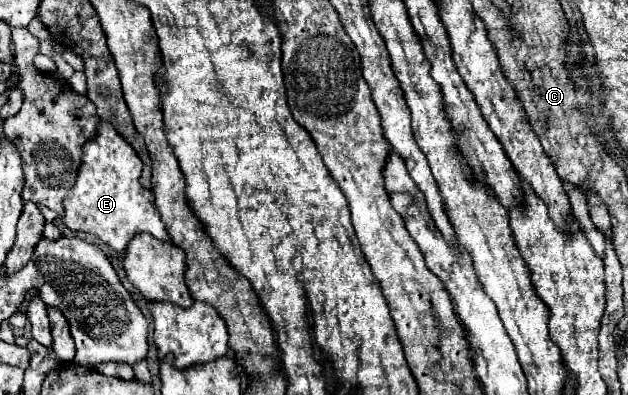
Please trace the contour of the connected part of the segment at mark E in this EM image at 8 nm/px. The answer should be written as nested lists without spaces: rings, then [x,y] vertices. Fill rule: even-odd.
[[[100,122],[96,138],[86,142],[86,146],[84,146],[84,156],[82,156],[82,166],[80,166],[80,172],[78,172],[78,180],[76,180],[74,188],[68,192],[68,196],[64,198],[64,224],[72,232],[88,232],[88,234],[98,236],[102,242],[106,242],[118,254],[124,254],[130,240],[140,232],[148,232],[162,242],[170,240],[170,236],[166,232],[166,226],[160,220],[160,214],[154,206],[152,192],[148,192],[140,184],[142,166],[144,164],[138,158],[138,154],[134,152],[134,148],[128,146],[128,142],[114,130],[114,126],[108,124],[108,122]]]

